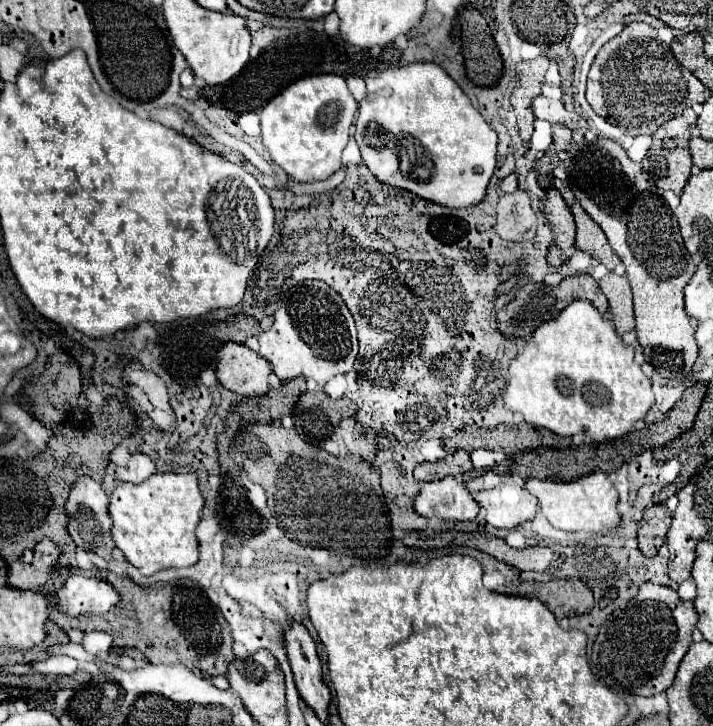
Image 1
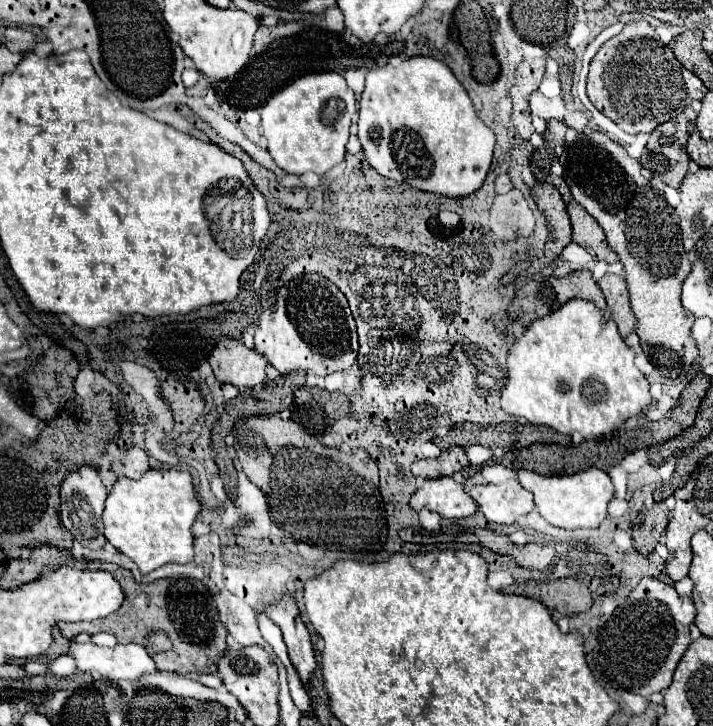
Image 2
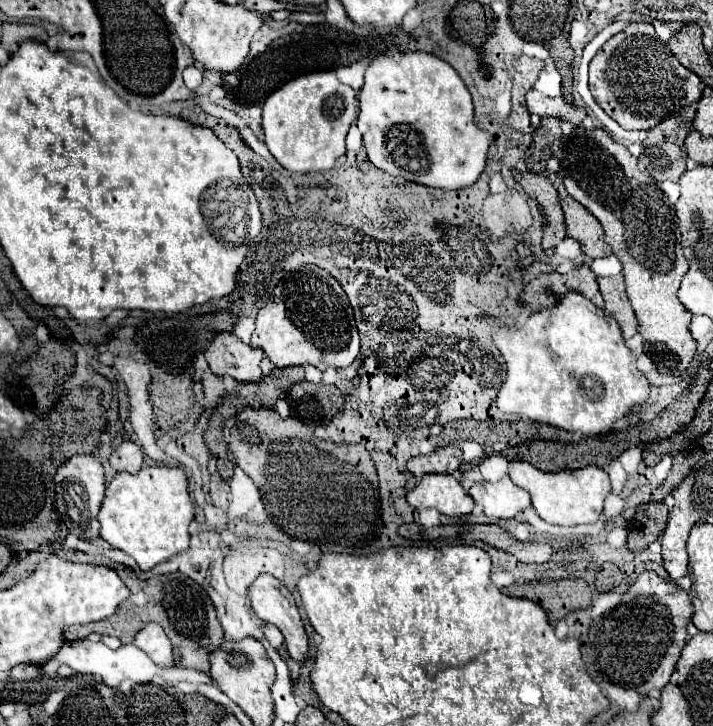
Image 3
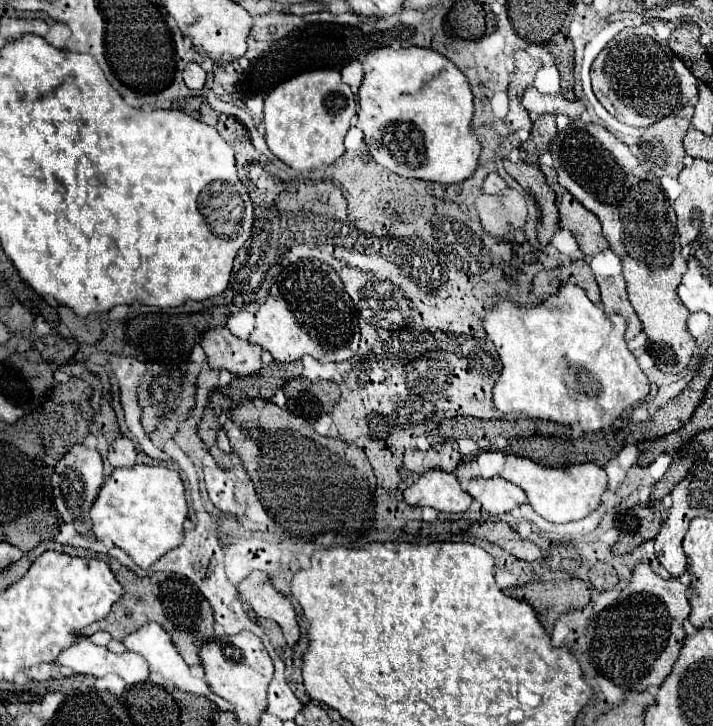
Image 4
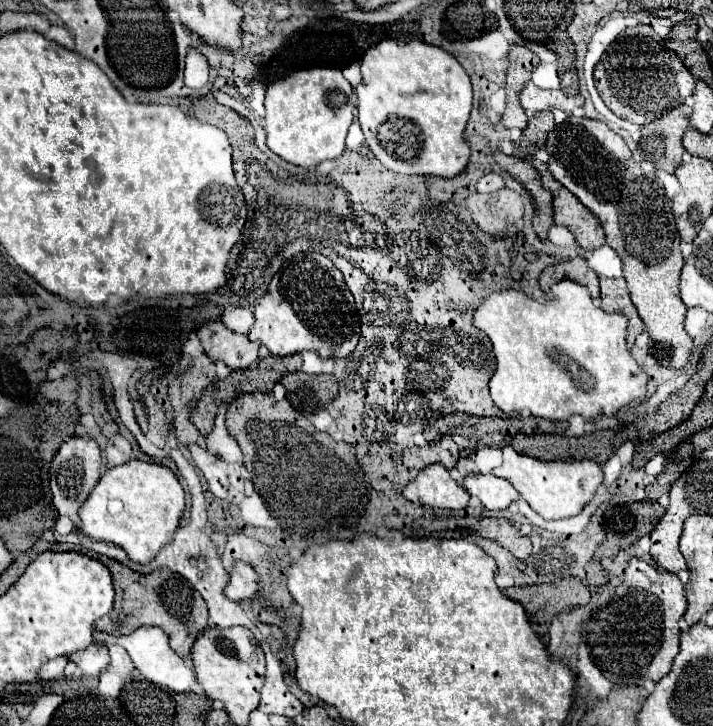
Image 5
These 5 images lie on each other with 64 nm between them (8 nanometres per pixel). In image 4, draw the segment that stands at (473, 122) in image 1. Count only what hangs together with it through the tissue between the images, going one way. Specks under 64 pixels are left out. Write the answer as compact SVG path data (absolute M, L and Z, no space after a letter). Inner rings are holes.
M376 48L372 50L366 60L364 60L364 80L362 86L358 90L358 104L360 104L360 112L358 112L358 128L364 132L364 142L368 146L368 152L372 156L374 162L378 162L380 166L388 168L390 172L404 176L404 178L418 178L418 180L428 180L428 182L438 182L438 184L458 184L464 182L468 178L474 176L476 168L478 168L478 158L480 158L480 150L482 144L478 140L478 136L472 132L470 120L474 114L474 106L472 106L472 92L468 86L466 76L444 56L440 56L434 50L426 50L426 48L402 48L402 50L392 50L392 48Z

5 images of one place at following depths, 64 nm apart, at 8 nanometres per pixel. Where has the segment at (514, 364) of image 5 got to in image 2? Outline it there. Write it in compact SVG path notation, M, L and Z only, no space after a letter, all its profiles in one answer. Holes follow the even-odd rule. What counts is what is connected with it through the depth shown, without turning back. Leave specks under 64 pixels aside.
M570 300L566 302L560 310L556 310L554 314L542 318L542 320L536 320L528 326L528 330L524 332L524 336L520 340L516 340L516 344L510 348L510 354L508 354L508 384L502 392L502 410L508 412L508 414L514 414L514 416L520 416L520 418L526 418L528 422L532 424L540 424L540 426L550 426L554 428L556 432L560 434L574 434L574 432L580 432L584 438L600 438L600 436L606 436L606 434L612 434L616 428L622 428L624 422L632 416L638 416L650 402L652 402L652 396L650 396L650 384L646 380L646 376L634 366L634 352L624 344L622 336L618 334L616 330L616 324L612 320L604 320L602 312L592 304L592 302L586 302L586 300Z

